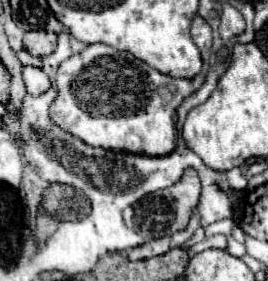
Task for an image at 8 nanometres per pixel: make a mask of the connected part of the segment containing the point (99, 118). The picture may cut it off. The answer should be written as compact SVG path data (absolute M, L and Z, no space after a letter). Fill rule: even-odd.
M195 17L190 28L191 39L201 51L203 67L199 75L193 79L175 79L159 73L157 69L149 67L147 63L135 59L131 53L117 51L109 45L89 45L77 55L71 55L67 61L59 65L57 71L57 99L51 105L51 119L69 131L71 135L79 137L87 145L93 147L103 147L103 149L117 149L117 151L129 151L129 153L139 153L139 155L165 155L171 153L176 146L177 130L175 128L175 111L183 103L185 97L195 93L209 71L209 51L211 51L211 27L203 17Z

